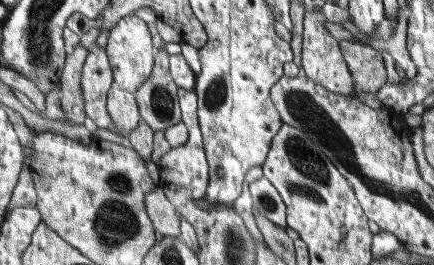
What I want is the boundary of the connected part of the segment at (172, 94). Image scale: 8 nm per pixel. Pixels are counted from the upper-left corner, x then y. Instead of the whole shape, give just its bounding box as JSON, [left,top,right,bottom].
[135,41,182,131]

